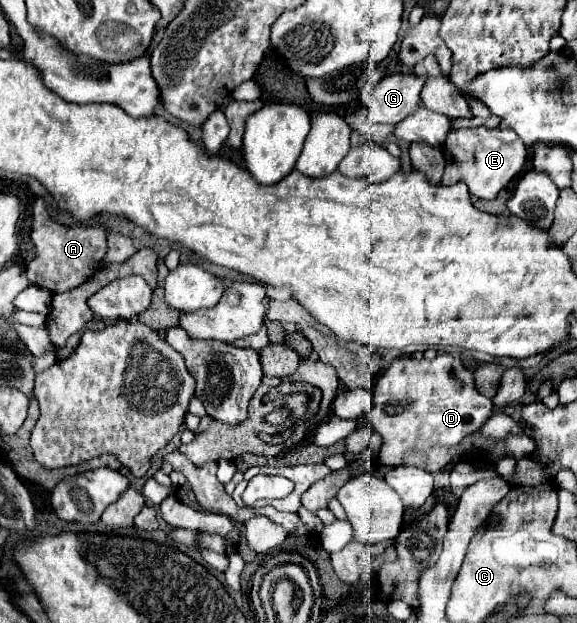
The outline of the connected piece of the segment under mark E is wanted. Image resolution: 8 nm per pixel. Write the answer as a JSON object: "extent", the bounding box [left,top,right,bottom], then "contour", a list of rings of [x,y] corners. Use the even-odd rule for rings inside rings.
{"extent":[443,129,527,199],"contour":[[[459,129],[447,135],[443,145],[445,155],[445,173],[443,185],[465,181],[469,193],[477,199],[495,199],[497,193],[507,187],[507,183],[523,169],[527,159],[525,143],[511,129]]]}

